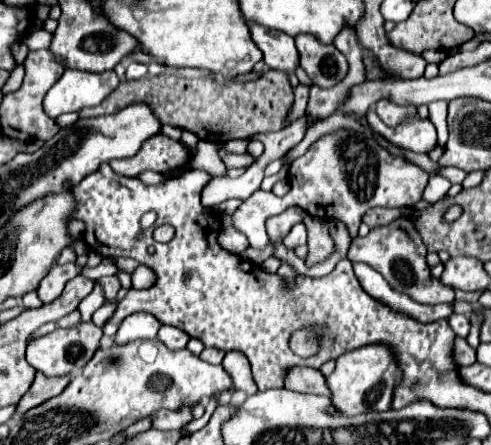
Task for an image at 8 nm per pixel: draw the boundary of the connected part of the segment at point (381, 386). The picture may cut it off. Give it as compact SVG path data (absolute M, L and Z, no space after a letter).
M366 345L344 353L336 359L336 369L328 377L332 405L342 415L358 415L364 411L386 411L392 405L392 389L400 383L400 365L392 357L388 345Z

